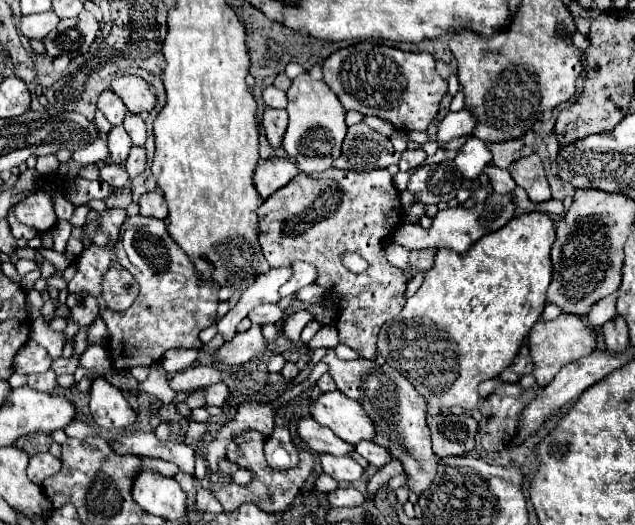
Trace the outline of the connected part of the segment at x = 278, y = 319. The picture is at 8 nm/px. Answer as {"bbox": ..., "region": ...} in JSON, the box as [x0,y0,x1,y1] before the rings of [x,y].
{"bbox":[247,303,285,325],"region":[[[275,303],[275,305],[259,305],[247,315],[253,323],[257,325],[281,325],[285,321],[285,311]]]}

